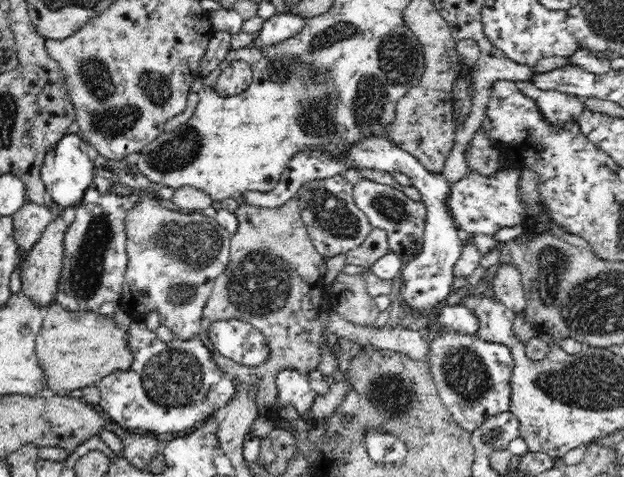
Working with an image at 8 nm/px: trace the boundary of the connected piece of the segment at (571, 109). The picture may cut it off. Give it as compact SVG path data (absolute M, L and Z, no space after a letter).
M519 81L516 87L538 105L546 122L558 128L566 122L579 122L580 114L584 112L584 103L577 96L567 95L552 90L539 90L532 82Z

